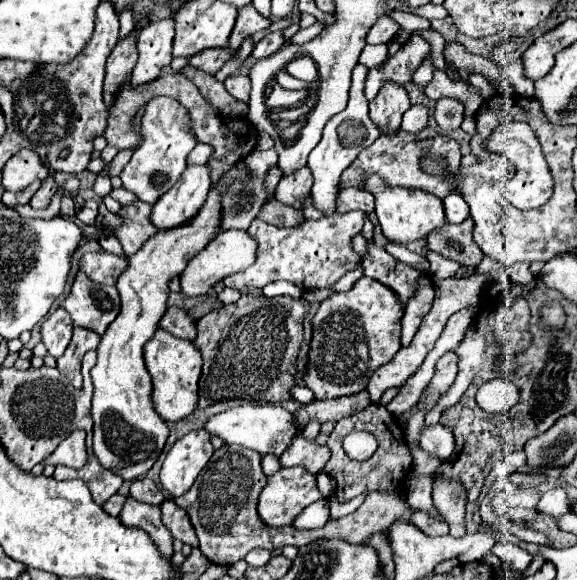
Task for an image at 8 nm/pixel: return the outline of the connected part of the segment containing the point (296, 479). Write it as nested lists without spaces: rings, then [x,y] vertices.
[[[296,466],[296,468],[282,468],[276,474],[268,476],[266,486],[260,492],[258,498],[258,516],[264,524],[268,526],[290,526],[292,520],[312,502],[320,500],[322,494],[316,488],[316,478],[306,472],[304,468]]]

